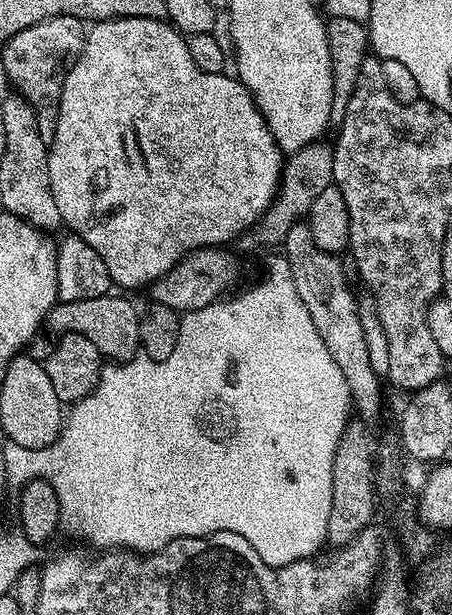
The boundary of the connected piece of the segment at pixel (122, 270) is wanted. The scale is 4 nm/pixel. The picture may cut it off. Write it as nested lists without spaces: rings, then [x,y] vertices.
[[[108,19],[106,23],[95,23],[88,28],[85,44],[81,50],[81,56],[76,59],[73,66],[65,74],[65,84],[63,85],[63,93],[59,101],[59,121],[55,125],[55,137],[53,142],[48,144],[49,148],[49,176],[51,177],[51,197],[55,197],[55,206],[61,214],[61,221],[74,235],[78,235],[83,241],[87,241],[87,245],[91,245],[91,249],[95,249],[95,253],[99,253],[99,257],[103,257],[103,265],[107,265],[110,280],[114,284],[117,283],[121,287],[142,287],[148,288],[159,277],[163,277],[163,273],[167,273],[174,267],[180,259],[190,255],[193,251],[199,251],[203,247],[218,247],[228,244],[228,239],[236,240],[238,237],[246,234],[250,229],[256,227],[261,216],[265,214],[265,210],[273,204],[273,198],[277,196],[277,189],[281,186],[281,169],[283,166],[283,154],[276,144],[275,137],[272,136],[271,129],[268,128],[267,121],[257,108],[252,94],[248,88],[240,82],[240,80],[232,75],[224,73],[203,73],[199,69],[199,65],[195,65],[195,61],[191,61],[191,53],[186,36],[182,35],[172,23],[162,21],[160,19]]]

